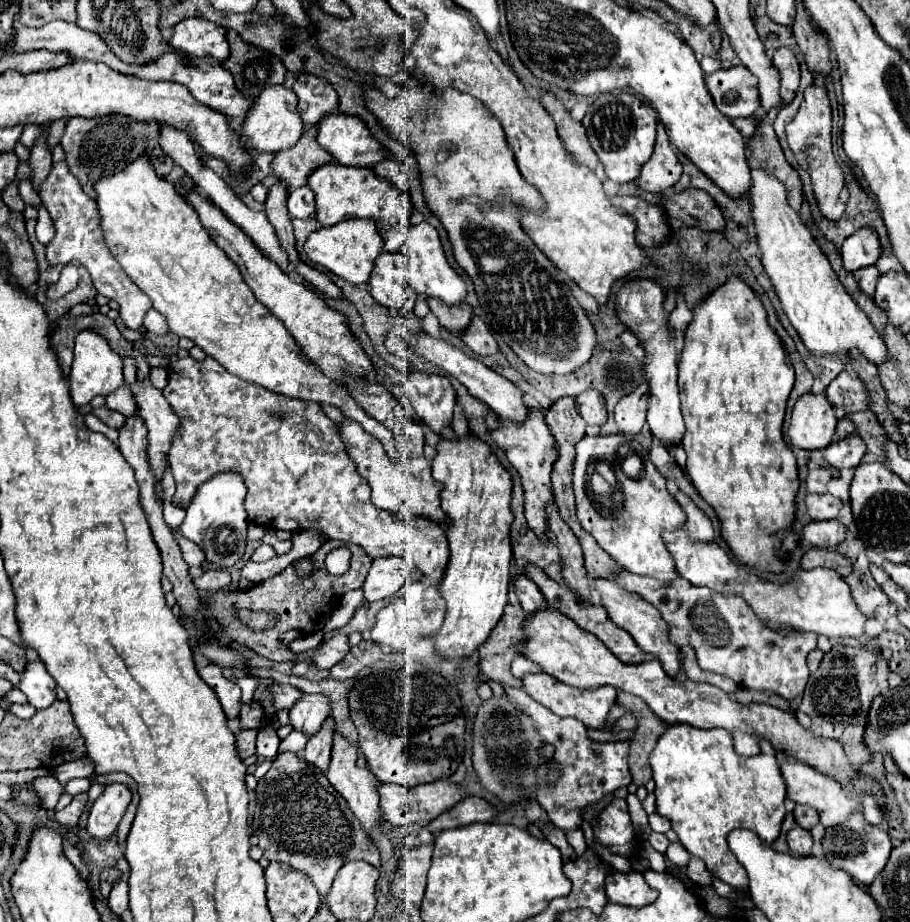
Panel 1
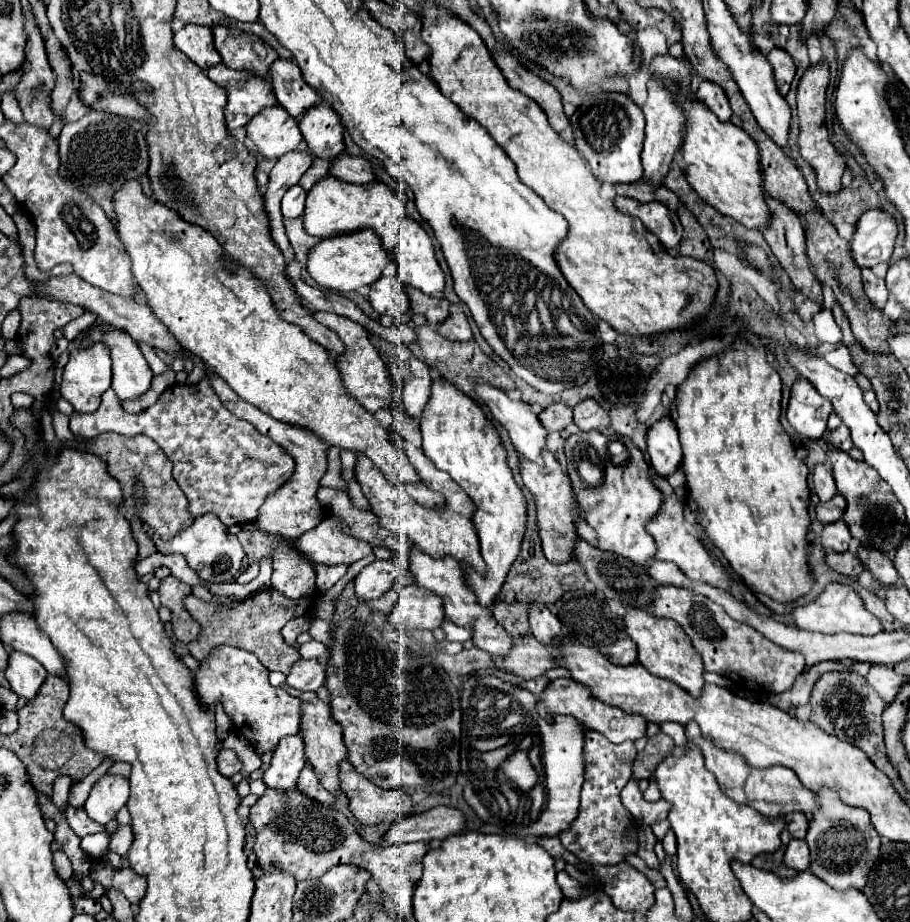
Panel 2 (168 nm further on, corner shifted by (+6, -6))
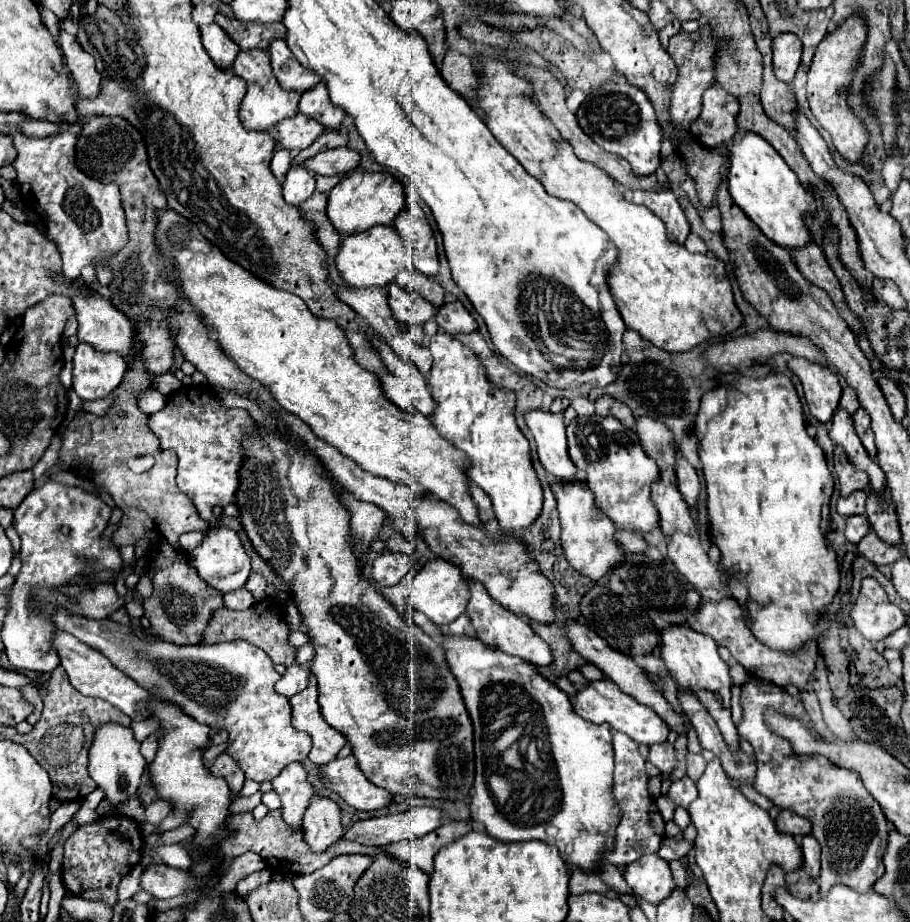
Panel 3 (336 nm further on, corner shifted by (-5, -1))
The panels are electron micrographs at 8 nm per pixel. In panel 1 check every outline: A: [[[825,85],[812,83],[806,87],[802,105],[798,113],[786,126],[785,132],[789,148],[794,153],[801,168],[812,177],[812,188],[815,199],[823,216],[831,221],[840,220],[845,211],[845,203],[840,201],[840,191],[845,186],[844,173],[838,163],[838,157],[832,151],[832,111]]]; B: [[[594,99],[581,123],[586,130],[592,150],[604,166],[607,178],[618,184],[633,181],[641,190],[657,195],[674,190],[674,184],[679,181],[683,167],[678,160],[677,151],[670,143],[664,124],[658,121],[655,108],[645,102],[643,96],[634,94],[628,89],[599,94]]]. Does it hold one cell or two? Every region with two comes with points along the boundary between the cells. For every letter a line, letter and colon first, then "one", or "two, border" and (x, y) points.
A: one
B: two, border (658, 121), (655, 125), (652, 154), (641, 166), (635, 181)

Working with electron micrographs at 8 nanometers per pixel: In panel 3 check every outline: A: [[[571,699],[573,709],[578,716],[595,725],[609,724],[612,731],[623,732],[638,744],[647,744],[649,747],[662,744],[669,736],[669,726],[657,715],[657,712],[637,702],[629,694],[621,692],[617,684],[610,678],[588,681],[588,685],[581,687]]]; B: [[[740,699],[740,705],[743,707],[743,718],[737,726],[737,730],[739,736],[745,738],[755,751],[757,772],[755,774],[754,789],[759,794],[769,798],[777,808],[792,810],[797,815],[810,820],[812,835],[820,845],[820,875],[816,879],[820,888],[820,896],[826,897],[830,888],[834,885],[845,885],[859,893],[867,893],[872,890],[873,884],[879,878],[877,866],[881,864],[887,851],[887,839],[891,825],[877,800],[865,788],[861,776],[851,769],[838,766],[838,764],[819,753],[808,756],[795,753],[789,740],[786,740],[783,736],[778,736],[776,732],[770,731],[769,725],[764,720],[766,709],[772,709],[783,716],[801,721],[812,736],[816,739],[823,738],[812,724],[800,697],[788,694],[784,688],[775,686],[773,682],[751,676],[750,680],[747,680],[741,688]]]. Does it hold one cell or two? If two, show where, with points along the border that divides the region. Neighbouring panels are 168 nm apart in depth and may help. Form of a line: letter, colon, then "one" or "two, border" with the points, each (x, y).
A: one
B: one

